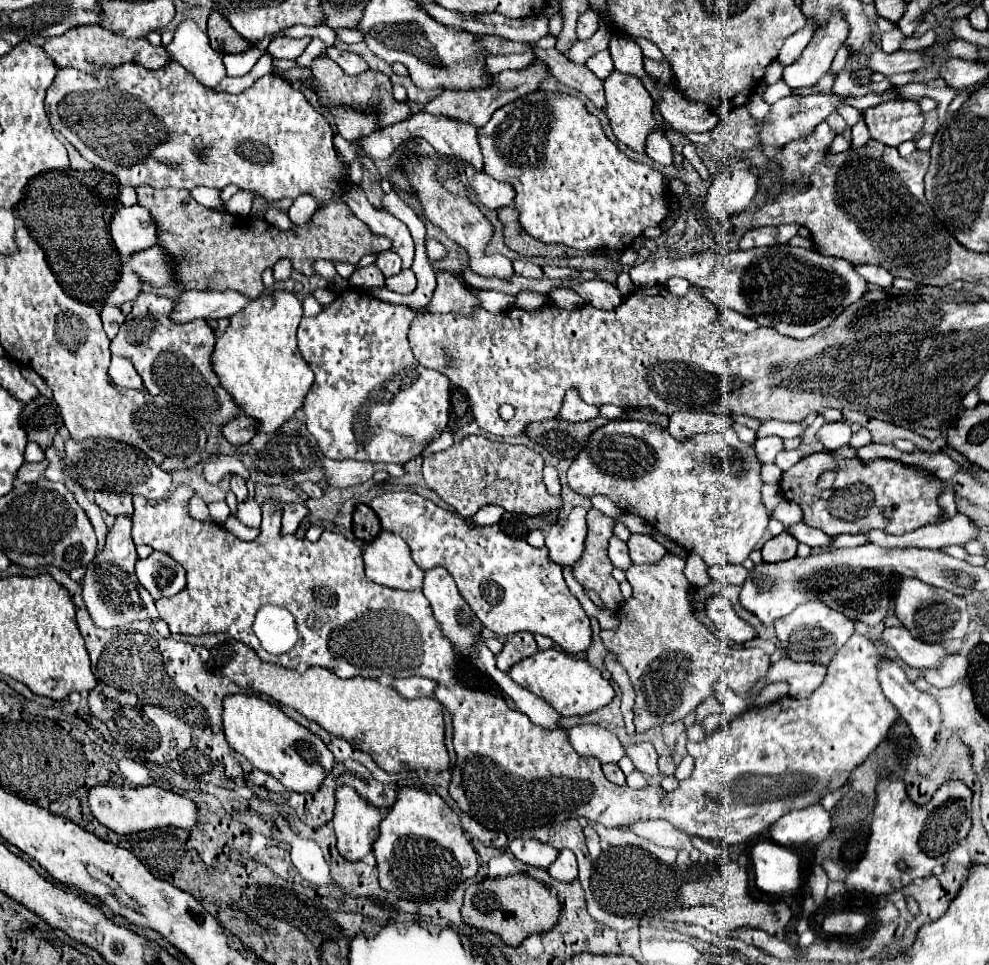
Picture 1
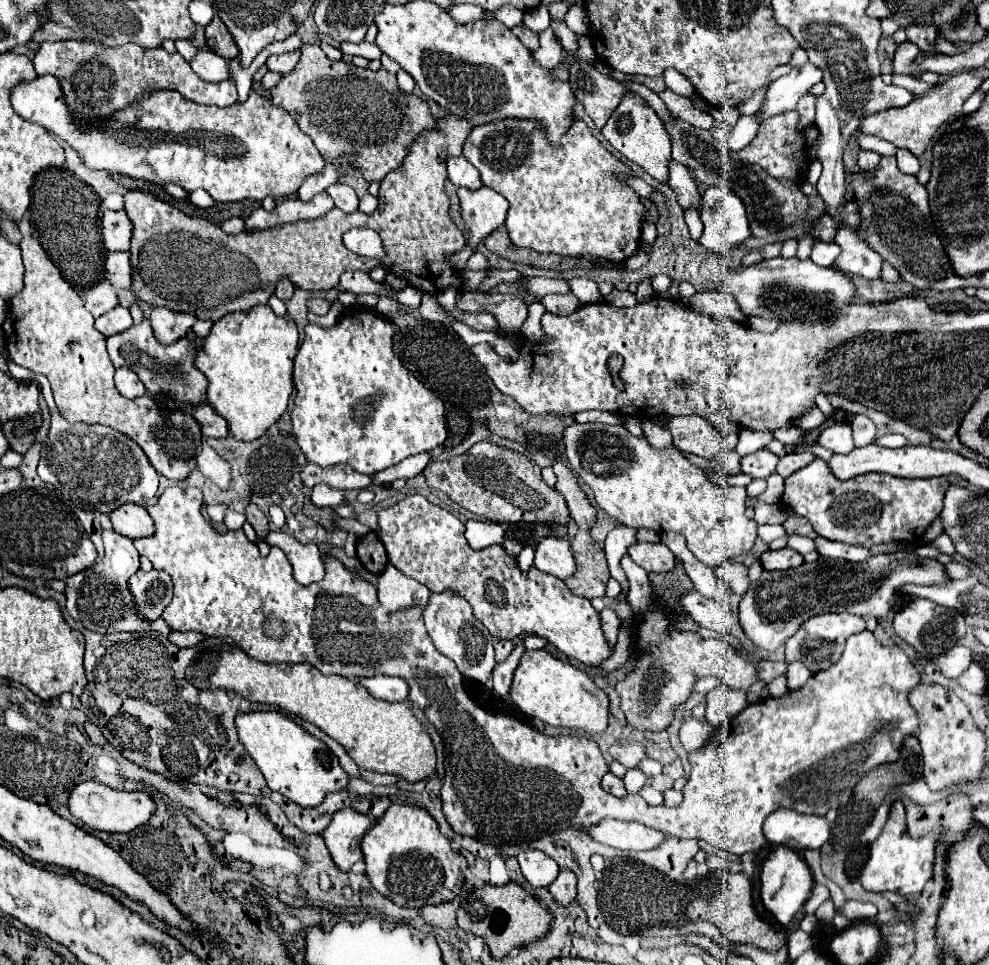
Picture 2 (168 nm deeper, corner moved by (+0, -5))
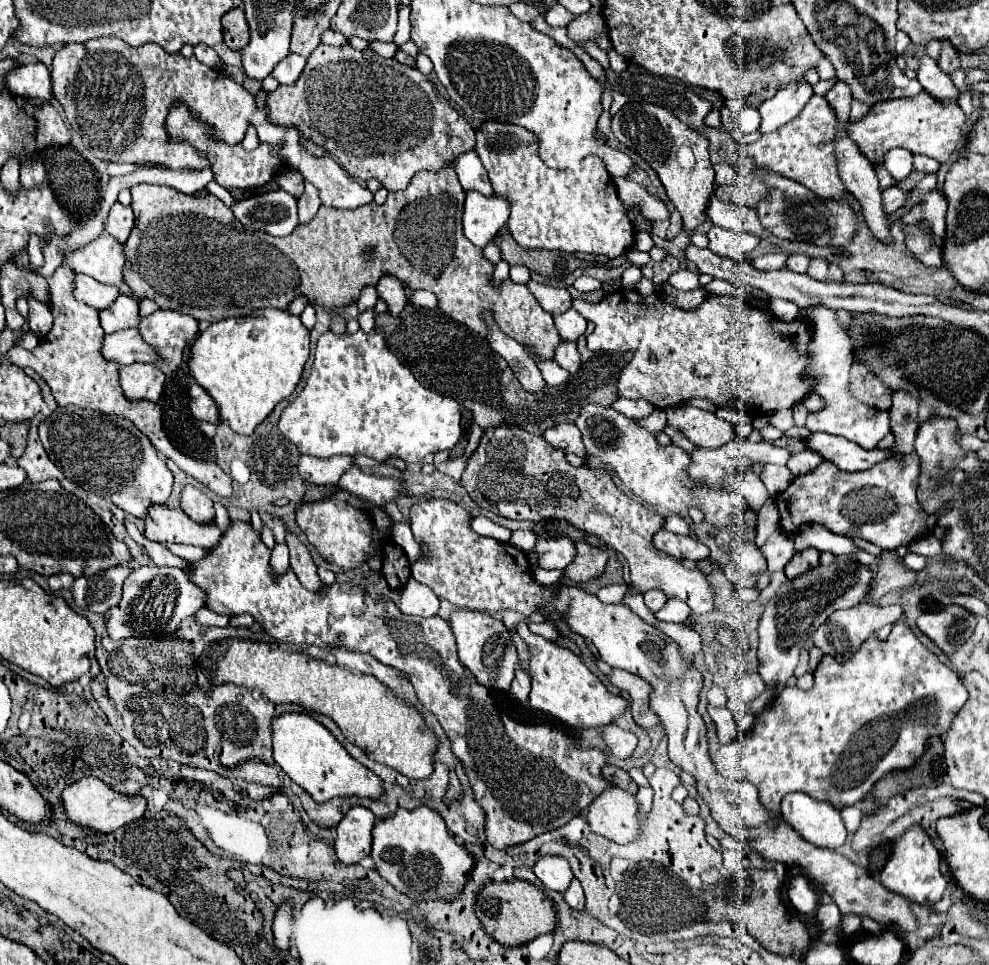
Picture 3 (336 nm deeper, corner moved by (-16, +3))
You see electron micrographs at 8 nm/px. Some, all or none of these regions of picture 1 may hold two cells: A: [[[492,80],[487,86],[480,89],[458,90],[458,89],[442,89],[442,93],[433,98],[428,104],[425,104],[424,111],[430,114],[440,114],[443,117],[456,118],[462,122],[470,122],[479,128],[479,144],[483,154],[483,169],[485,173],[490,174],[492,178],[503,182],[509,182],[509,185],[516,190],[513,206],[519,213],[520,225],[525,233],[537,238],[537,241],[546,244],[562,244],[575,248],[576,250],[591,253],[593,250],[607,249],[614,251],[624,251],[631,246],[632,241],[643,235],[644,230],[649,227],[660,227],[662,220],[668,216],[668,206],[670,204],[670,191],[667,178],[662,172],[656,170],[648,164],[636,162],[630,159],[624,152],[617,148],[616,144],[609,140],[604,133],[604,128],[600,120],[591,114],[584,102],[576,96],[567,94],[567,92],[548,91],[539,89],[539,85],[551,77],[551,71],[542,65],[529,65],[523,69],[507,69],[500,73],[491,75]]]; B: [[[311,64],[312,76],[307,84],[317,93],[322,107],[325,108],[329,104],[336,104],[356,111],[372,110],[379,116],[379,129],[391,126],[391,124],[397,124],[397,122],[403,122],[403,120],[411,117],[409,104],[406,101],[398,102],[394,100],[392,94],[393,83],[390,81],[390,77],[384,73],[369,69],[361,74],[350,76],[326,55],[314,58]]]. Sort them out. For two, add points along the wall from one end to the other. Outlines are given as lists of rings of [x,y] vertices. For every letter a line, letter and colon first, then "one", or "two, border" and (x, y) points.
A: two, border (538, 89), (503, 105), (479, 129)
B: one

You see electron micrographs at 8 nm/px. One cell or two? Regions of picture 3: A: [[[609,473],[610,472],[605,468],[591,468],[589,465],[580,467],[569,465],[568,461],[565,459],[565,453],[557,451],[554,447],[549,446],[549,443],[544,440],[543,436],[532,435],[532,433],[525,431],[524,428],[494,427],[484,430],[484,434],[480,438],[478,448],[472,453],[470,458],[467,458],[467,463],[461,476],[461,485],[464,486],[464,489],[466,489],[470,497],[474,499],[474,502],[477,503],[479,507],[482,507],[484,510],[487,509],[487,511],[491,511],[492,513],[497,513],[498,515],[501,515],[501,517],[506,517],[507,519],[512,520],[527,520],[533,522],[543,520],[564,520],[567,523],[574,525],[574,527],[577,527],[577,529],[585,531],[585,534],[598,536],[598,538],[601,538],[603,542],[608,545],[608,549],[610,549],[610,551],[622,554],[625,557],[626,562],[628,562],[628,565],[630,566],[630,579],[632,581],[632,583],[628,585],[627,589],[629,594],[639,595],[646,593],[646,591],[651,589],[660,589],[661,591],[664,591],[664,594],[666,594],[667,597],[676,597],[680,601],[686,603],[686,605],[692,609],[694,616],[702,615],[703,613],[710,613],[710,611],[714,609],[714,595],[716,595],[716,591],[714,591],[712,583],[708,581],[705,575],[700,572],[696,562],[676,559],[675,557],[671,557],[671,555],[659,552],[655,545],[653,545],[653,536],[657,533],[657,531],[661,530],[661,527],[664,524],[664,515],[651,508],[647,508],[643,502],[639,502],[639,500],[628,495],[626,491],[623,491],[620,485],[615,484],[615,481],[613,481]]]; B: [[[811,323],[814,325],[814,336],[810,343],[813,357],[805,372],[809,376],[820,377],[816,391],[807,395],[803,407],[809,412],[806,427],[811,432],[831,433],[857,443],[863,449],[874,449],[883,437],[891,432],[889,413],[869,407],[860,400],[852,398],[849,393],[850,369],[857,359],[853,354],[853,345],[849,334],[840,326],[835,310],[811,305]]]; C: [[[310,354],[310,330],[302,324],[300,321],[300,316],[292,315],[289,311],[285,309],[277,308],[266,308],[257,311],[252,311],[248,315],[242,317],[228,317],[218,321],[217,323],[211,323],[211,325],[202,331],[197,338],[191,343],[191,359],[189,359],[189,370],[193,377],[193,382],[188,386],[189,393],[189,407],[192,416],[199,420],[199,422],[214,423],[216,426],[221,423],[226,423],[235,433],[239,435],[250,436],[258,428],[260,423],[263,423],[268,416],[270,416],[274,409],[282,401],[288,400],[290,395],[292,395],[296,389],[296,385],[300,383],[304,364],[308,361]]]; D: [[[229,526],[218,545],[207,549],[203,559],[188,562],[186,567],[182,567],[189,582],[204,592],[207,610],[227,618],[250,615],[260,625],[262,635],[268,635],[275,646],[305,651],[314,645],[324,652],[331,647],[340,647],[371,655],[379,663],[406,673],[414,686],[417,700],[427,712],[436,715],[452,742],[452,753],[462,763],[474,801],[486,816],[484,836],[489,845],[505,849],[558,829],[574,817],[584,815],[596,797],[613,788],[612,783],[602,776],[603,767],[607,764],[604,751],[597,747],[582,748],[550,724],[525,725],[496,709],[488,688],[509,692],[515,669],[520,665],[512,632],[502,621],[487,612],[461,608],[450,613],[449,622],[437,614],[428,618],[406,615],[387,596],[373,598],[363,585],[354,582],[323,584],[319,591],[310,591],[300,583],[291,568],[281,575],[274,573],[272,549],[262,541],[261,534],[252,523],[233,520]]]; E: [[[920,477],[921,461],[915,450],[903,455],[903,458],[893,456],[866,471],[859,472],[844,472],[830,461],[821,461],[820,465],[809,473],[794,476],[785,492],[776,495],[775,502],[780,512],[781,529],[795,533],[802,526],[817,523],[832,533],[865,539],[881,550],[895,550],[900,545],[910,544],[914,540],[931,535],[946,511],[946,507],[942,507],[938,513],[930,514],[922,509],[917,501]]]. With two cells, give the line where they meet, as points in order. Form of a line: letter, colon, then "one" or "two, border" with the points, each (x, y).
A: one
B: two, border (816, 391), (824, 401), (824, 405), (819, 410), (809, 413)
C: two, border (194, 381), (209, 394), (217, 405), (221, 421)
D: two, border (449, 622), (448, 626), (455, 639), (459, 660), (487, 688)
E: one

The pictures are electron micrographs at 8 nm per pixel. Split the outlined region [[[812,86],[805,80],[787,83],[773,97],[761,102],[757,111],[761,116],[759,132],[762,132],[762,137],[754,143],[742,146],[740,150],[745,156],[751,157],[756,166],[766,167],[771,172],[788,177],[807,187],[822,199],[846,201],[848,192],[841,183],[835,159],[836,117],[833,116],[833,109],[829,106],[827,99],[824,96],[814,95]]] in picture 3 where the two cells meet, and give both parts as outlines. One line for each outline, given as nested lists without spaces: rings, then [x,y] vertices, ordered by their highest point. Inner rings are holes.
[[[805,80],[787,83],[773,97],[761,102],[757,109],[761,116],[759,132],[772,133],[796,118],[814,96],[812,86]]]
[[[814,95],[796,118],[791,119],[783,127],[779,127],[772,133],[762,134],[760,139],[757,139],[754,143],[742,146],[740,150],[745,156],[751,157],[756,166],[766,167],[771,172],[788,177],[788,179],[792,179],[796,183],[807,187],[807,189],[813,191],[815,195],[822,197],[822,199],[846,201],[848,192],[841,183],[835,159],[836,125],[836,117],[833,116],[833,109],[829,106],[827,99],[824,96]]]

